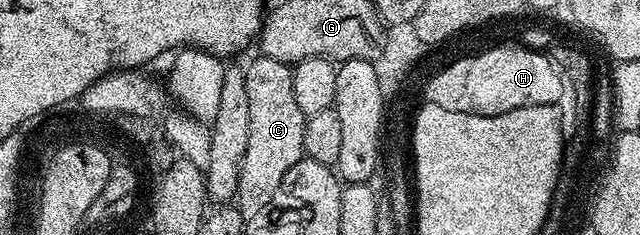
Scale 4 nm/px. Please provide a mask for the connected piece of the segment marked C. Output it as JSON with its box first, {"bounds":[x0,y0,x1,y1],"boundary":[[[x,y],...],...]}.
{"bounds":[236,54,306,218],"boundary":[[[261,54],[255,56],[255,60],[251,64],[245,65],[246,85],[248,86],[248,118],[250,121],[248,122],[248,146],[242,155],[236,193],[236,207],[246,218],[261,217],[263,215],[261,212],[277,196],[280,196],[284,174],[288,174],[288,170],[292,170],[292,166],[296,166],[296,162],[303,159],[302,147],[304,146],[304,126],[306,125],[306,116],[300,110],[300,105],[296,103],[296,97],[292,94],[293,67],[284,62],[276,62],[276,58],[268,58]]]}

